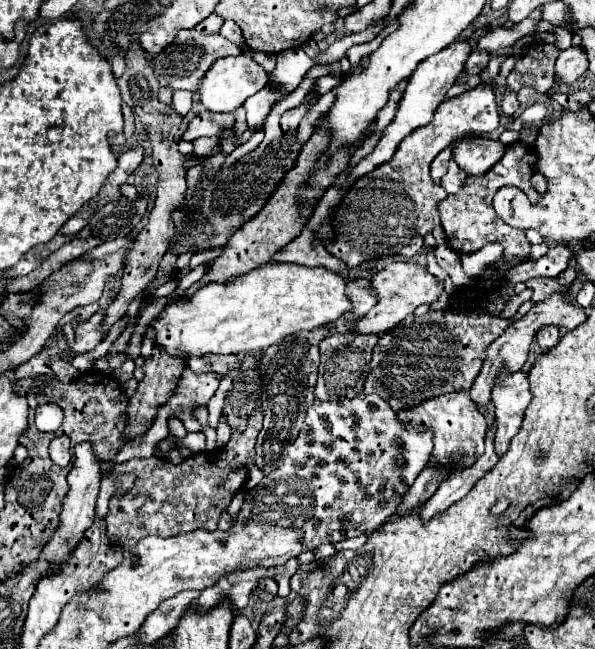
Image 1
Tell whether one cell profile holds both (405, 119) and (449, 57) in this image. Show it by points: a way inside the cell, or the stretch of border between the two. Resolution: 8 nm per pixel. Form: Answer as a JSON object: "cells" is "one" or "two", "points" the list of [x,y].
{"cells":"one","points":[[421,84]]}

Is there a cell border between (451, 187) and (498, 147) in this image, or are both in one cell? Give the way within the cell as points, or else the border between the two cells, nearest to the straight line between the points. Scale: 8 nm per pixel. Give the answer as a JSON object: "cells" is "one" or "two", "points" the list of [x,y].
{"cells":"two","points":[[453,159],[455,160],[455,163],[458,163],[459,167],[462,167],[464,169],[464,172],[466,172],[466,174],[469,174],[469,177]]}

